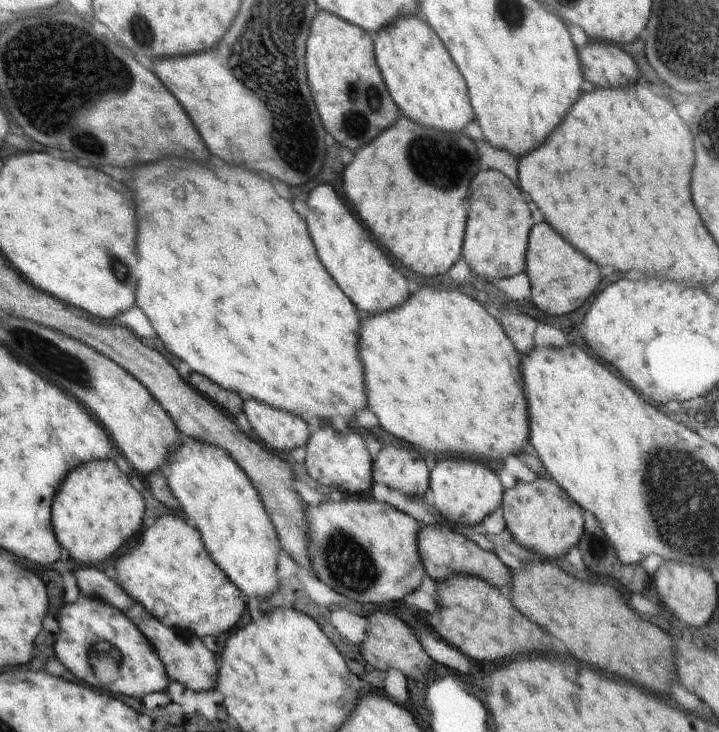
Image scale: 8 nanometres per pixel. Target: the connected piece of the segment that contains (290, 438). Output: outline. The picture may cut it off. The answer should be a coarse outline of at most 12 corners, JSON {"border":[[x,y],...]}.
{"border":[[252,398],[244,414],[268,448],[292,451],[310,440],[308,424]]}

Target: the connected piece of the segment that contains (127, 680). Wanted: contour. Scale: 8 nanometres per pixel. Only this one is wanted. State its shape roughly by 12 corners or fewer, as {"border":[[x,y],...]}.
{"border":[[118,608],[59,609],[58,660],[112,694],[166,692],[154,647]]}

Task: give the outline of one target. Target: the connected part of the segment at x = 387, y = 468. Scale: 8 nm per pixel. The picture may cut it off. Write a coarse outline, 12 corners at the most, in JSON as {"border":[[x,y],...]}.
{"border":[[386,443],[372,461],[373,482],[423,496],[427,462]]}

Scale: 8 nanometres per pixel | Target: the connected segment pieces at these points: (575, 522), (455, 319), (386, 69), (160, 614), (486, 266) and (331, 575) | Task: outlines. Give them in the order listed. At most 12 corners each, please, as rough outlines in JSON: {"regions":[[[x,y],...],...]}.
{"regions":[[[553,478],[519,480],[501,507],[514,540],[558,558],[582,512]],[[474,298],[362,320],[368,408],[426,452],[524,446],[520,354]],[[402,16],[373,36],[408,118],[458,132],[468,90],[442,40]],[[158,516],[116,560],[150,616],[218,636],[244,612],[198,530]],[[497,170],[470,182],[462,254],[474,274],[524,272],[532,220]],[[369,494],[306,505],[317,578],[362,604],[425,577],[420,524]]]}

